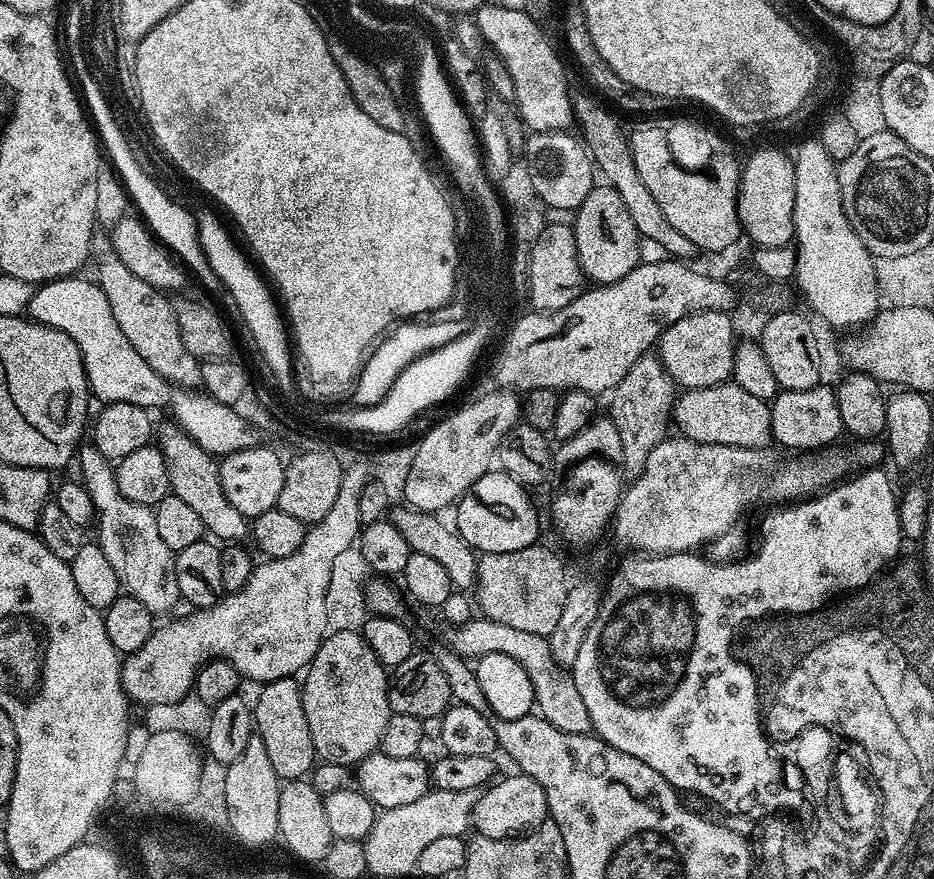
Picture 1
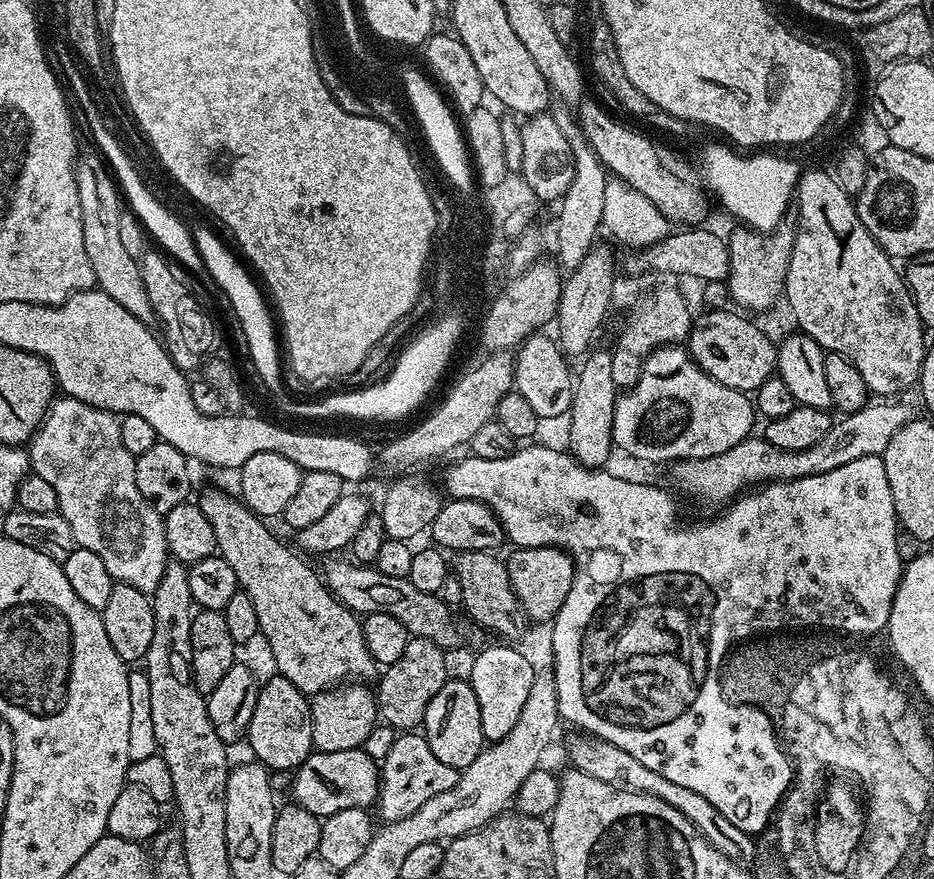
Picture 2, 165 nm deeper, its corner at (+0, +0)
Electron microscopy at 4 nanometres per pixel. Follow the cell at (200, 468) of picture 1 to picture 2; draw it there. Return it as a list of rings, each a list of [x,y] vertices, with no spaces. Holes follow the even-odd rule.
[[[208,488],[198,497],[198,503],[214,530],[216,552],[230,562],[239,591],[250,594],[254,602],[259,635],[272,651],[275,671],[305,694],[327,692],[349,682],[368,682],[372,675],[373,679],[378,665],[366,650],[361,617],[328,591],[321,573],[315,572],[299,551],[288,549],[261,517],[232,496]]]

